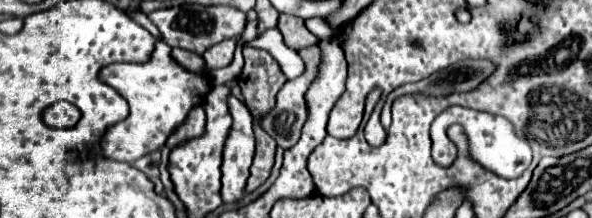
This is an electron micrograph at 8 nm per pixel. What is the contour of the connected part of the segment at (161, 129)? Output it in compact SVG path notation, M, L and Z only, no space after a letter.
M163 41L155 43L155 51L147 63L111 63L101 69L99 77L127 99L131 113L127 119L109 127L87 155L99 155L123 163L135 163L139 157L161 149L167 137L185 121L191 107L203 103L205 93L211 89L209 77L185 71L171 57L171 49Z

